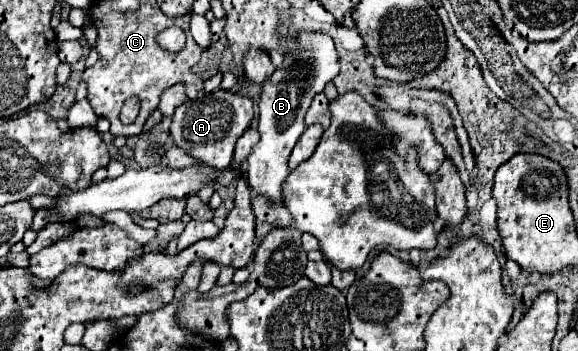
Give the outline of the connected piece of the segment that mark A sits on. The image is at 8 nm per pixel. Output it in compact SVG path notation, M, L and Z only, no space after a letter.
M218 89L214 93L208 93L202 101L182 103L172 117L170 135L176 143L176 147L186 151L190 157L194 157L206 165L212 165L216 169L224 169L232 163L234 145L236 145L238 137L250 127L252 117L254 117L254 109L252 109L252 101L248 97Z

